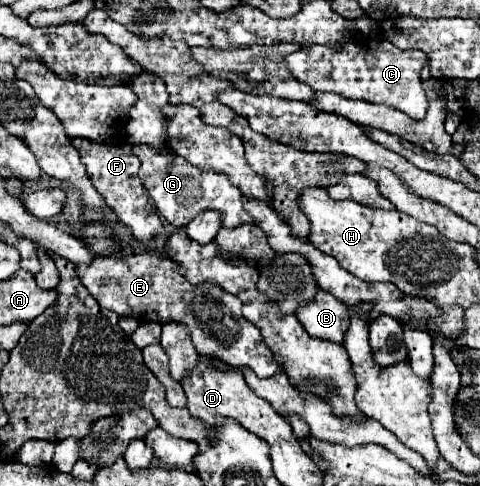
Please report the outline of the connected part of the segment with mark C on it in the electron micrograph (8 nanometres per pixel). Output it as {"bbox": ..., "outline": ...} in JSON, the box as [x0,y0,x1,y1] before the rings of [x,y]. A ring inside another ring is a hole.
{"bbox":[287,39,429,119],"outline":[[[365,39],[365,41],[349,41],[345,43],[339,51],[331,51],[331,47],[323,45],[323,47],[301,47],[299,51],[287,55],[287,69],[291,71],[291,75],[303,83],[307,83],[309,87],[313,87],[315,91],[323,91],[323,93],[337,93],[343,95],[347,99],[361,99],[361,101],[369,101],[369,103],[381,103],[381,105],[391,105],[403,113],[407,113],[413,119],[423,119],[427,109],[429,109],[429,99],[425,95],[423,83],[419,79],[419,71],[425,63],[425,53],[417,51],[417,49],[399,49],[393,43],[379,39]]]}

